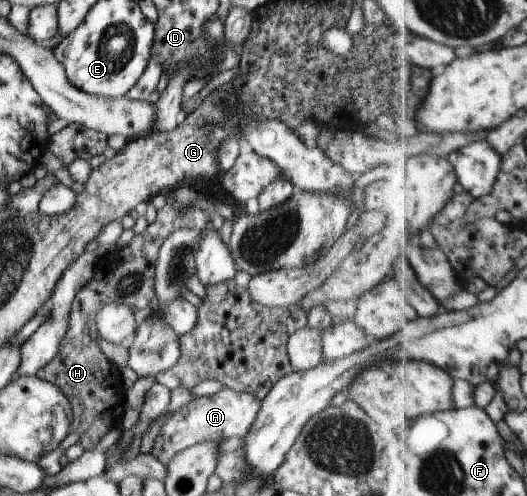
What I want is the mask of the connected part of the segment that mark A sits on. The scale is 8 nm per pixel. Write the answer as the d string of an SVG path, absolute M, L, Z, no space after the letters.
M222 388L220 392L192 400L162 424L160 434L154 440L151 455L166 465L177 453L196 444L222 439L242 439L255 422L261 402L252 394Z

